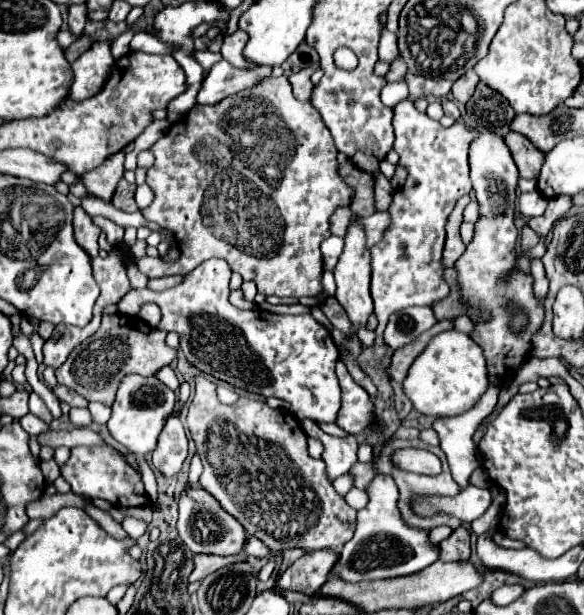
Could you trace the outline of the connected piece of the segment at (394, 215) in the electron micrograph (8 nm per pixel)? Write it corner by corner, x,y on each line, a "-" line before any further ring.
407,74
407,84
409,98
393,106
393,148
399,154
399,166
407,170
407,180
393,196
393,204
389,208
389,230
385,232
383,240
371,248
371,298
373,314
377,316
373,352
377,362
387,354
387,346
383,344
383,330
387,318
393,312
407,306
433,306
449,294
449,284
443,280
445,266
441,262
445,246
445,222
457,200
471,192
467,152
471,140
479,134
475,130
467,130
459,122
455,122
451,128
443,128
427,114
417,112
417,98
426,95
438,98
447,96
453,82
437,76

